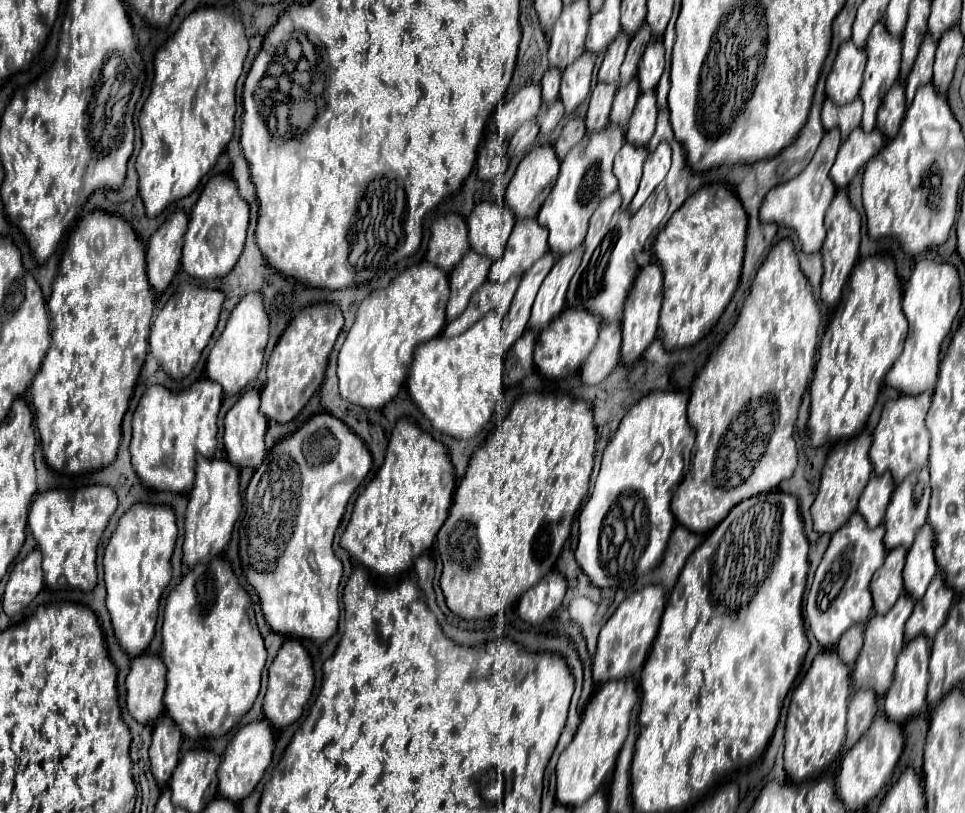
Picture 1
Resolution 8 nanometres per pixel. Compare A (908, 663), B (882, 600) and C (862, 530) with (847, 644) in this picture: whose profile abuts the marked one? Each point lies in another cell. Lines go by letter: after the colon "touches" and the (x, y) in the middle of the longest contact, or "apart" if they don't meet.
A: apart
B: apart
C: touches (847, 630)

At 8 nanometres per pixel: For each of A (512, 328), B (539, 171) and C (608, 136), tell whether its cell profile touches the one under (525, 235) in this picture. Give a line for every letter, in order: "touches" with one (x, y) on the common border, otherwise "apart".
A: touches (533, 264)
B: touches (526, 217)
C: touches (547, 233)

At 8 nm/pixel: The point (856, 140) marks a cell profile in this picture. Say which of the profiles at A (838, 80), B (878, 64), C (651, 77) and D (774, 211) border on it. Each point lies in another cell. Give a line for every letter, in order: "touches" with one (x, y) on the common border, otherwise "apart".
A: apart
B: touches (866, 132)
C: apart
D: touches (831, 168)

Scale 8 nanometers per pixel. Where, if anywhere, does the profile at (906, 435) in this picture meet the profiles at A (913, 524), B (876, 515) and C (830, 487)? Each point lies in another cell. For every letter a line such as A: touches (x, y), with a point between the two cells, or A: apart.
A: touches (909, 474)
B: touches (889, 475)
C: touches (868, 454)

